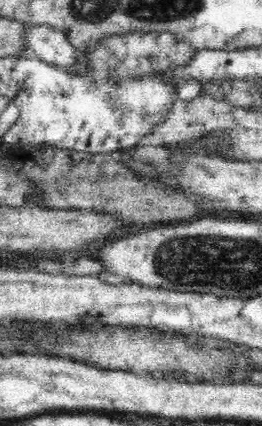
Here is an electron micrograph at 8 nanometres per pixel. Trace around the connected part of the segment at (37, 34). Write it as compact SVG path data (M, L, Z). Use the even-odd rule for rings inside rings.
M48 26L27 27L27 46L38 59L54 67L71 71L76 63L76 48L66 38L66 34Z

